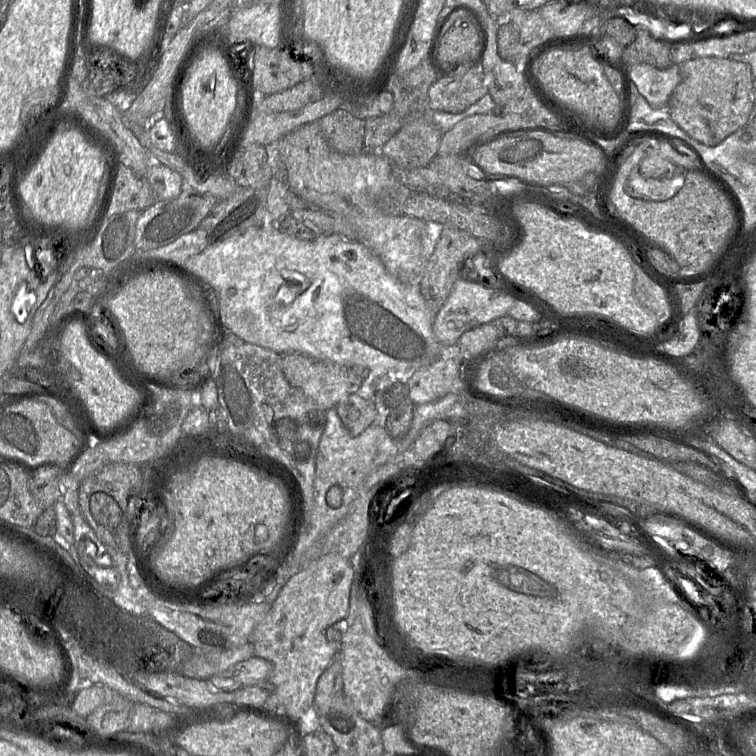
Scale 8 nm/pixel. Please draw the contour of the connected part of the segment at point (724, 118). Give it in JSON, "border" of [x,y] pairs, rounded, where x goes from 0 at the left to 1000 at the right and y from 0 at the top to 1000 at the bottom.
{"border":[[[918,75],[898,85],[899,108],[884,132],[889,159],[913,181],[934,193],[947,193],[971,175],[985,168],[997,142],[992,118],[996,99],[992,87],[966,77]]]}

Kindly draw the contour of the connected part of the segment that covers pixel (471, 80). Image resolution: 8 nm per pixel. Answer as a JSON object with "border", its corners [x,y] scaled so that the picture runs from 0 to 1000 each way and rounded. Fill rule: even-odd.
{"border":[[[638,85],[581,102],[566,120],[566,146],[610,149],[646,123]]]}

